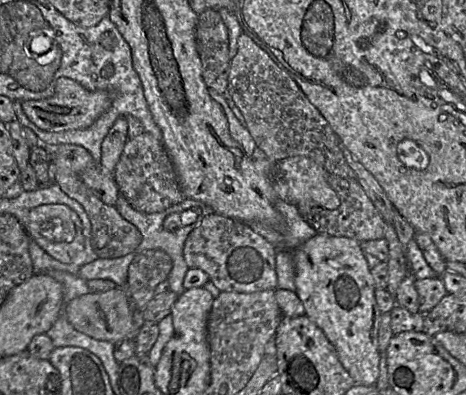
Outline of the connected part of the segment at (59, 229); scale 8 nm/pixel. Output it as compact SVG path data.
M41 205L32 209L24 229L30 239L62 263L70 263L85 248L82 222L66 205Z

